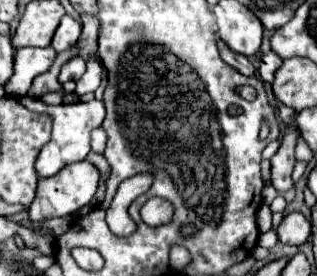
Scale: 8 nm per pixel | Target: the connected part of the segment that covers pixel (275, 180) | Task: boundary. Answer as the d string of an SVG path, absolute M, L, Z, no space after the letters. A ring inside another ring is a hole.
M288 129L282 137L282 145L278 153L270 159L272 161L272 185L276 191L284 193L294 187L292 181L292 169L294 169L294 147L296 147L298 133L294 129Z

